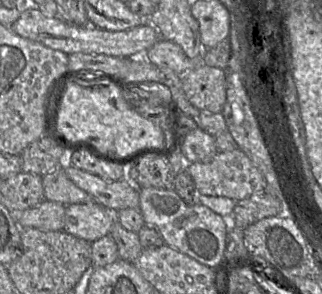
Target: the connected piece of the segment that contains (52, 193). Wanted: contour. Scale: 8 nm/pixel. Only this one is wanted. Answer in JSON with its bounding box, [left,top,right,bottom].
[42,165,95,205]

